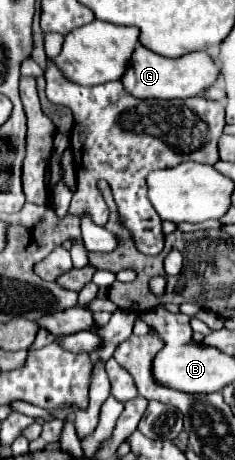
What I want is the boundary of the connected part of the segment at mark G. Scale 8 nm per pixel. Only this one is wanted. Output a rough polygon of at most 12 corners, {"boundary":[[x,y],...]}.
{"boundary":[[139,45],[121,81],[131,95],[187,99],[217,79],[207,51],[171,59]]}

